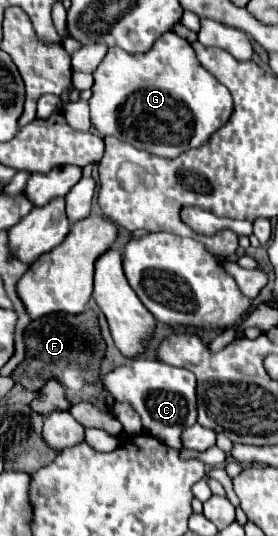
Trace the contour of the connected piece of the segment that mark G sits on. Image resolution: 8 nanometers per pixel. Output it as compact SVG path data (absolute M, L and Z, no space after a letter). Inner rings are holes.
M174 31L164 33L148 53L124 53L120 47L110 47L108 55L102 59L94 71L94 85L90 97L90 117L92 125L102 137L114 135L136 149L144 149L158 157L178 157L184 151L202 147L208 143L214 131L218 131L232 115L230 91L208 73L196 59L192 45L178 37Z

